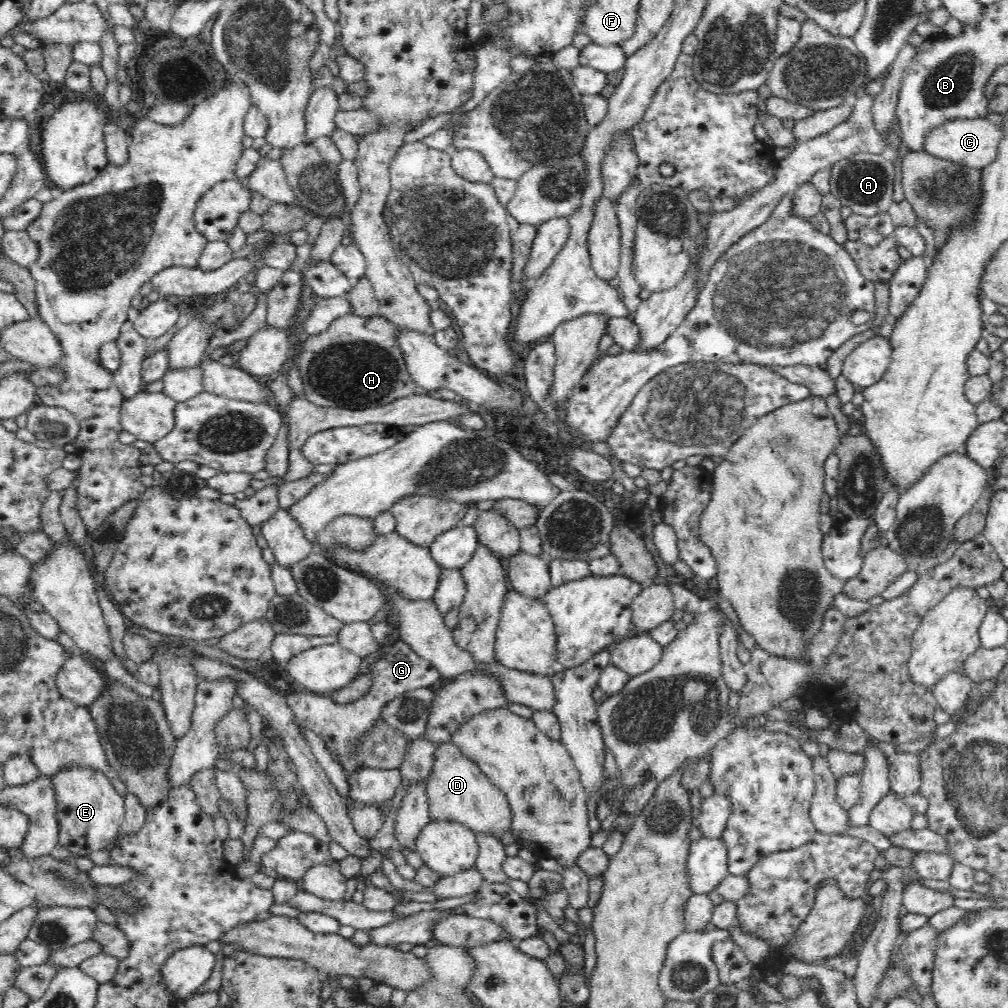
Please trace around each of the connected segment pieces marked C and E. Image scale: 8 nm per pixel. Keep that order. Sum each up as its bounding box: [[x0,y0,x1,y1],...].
[[924,118,1002,170],[50,766,125,857]]

